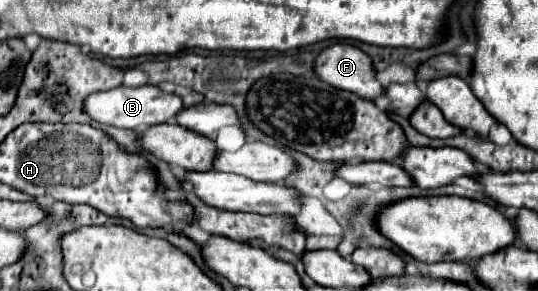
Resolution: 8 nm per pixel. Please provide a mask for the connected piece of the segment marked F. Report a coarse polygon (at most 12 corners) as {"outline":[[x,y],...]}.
{"outline":[[354,45],[320,51],[314,73],[364,99],[384,93],[372,59]]}

